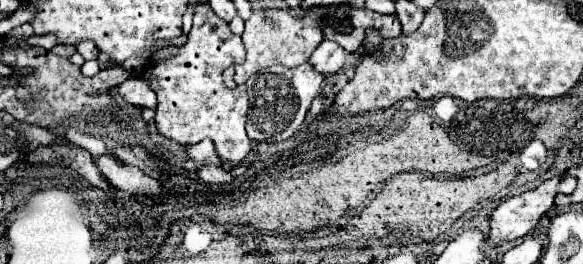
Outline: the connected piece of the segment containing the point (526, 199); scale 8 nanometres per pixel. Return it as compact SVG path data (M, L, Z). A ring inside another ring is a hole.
M560 175L544 181L538 189L526 191L518 197L502 201L490 215L490 233L488 243L498 245L504 241L514 241L530 233L542 215L546 215L558 193Z

